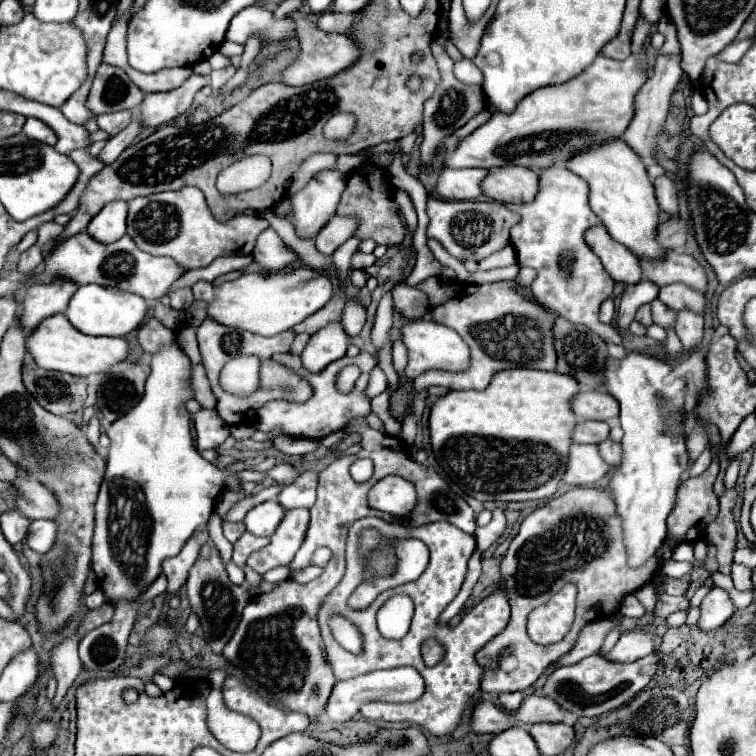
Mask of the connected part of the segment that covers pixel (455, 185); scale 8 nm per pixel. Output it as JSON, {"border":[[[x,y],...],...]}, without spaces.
{"border":[[[443,169],[433,193],[441,199],[475,201],[483,195],[481,181],[487,173],[487,169]]]}

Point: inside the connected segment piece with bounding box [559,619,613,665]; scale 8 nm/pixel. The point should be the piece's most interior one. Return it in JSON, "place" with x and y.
{"place":[594,633]}

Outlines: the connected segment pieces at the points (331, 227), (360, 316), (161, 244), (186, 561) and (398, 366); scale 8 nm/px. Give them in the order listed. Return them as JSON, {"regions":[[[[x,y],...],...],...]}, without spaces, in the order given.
{"regions":[[[[335,215],[329,221],[329,225],[325,225],[325,229],[321,229],[321,233],[315,237],[317,251],[321,251],[323,255],[333,255],[333,251],[341,243],[345,243],[349,237],[353,237],[355,229],[357,229],[357,219]]],[[[347,301],[347,307],[343,311],[343,319],[341,319],[341,327],[347,333],[349,339],[357,337],[365,325],[365,307],[359,301]]],[[[183,187],[179,191],[165,191],[149,197],[137,197],[131,199],[127,205],[129,205],[127,235],[137,243],[137,247],[153,255],[171,257],[185,271],[207,267],[217,257],[237,253],[247,243],[251,231],[255,243],[259,233],[265,227],[269,227],[267,219],[251,215],[241,215],[227,223],[217,221],[209,213],[207,201],[197,187]]],[[[193,533],[193,537],[183,547],[183,551],[163,565],[163,573],[165,573],[167,581],[169,581],[167,595],[175,595],[185,585],[185,579],[187,579],[187,573],[189,573],[189,565],[193,565],[193,561],[199,555],[199,547],[203,545],[201,539],[205,539],[205,537],[201,537],[201,533]]],[[[397,335],[393,341],[393,365],[395,365],[395,371],[399,375],[403,373],[405,365],[407,365],[407,347],[401,341],[401,335]]]]}

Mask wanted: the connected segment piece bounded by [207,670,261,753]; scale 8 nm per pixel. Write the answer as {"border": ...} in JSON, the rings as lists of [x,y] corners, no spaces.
{"border":[[[216,670],[209,674],[210,694],[207,697],[207,727],[215,735],[215,739],[231,751],[247,753],[257,747],[261,737],[261,727],[249,715],[231,711],[223,703],[221,687],[226,677],[224,670]]]}

